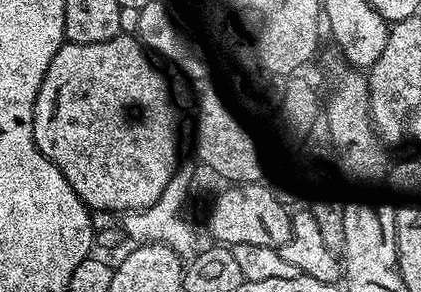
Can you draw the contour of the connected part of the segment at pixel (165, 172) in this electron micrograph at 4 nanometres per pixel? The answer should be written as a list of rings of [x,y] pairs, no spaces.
[[[116,36],[101,44],[85,44],[84,46],[76,42],[64,41],[53,56],[53,60],[41,80],[41,88],[37,92],[37,100],[35,101],[35,115],[33,116],[33,136],[37,148],[59,169],[61,176],[65,176],[69,188],[76,193],[76,196],[87,206],[88,210],[92,212],[112,210],[116,216],[144,210],[157,204],[161,192],[165,192],[165,184],[169,184],[169,180],[177,172],[175,161],[179,158],[179,134],[175,131],[175,110],[171,107],[171,94],[167,91],[167,82],[155,71],[151,64],[152,59],[138,41],[131,36],[123,37]]]

